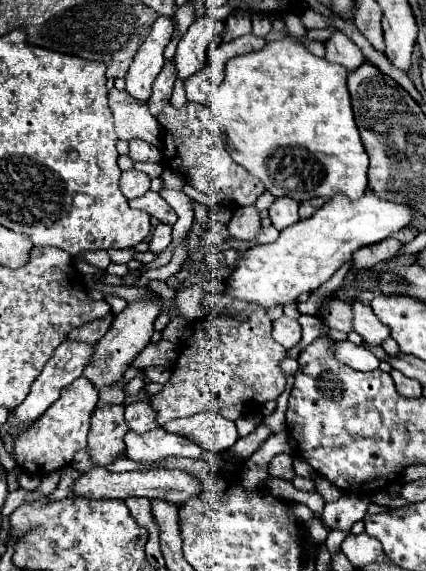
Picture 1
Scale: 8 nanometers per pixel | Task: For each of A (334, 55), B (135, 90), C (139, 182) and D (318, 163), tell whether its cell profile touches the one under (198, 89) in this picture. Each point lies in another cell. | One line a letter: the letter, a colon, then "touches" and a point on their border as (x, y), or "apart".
A: apart
B: apart
C: apart
D: touches (213, 87)

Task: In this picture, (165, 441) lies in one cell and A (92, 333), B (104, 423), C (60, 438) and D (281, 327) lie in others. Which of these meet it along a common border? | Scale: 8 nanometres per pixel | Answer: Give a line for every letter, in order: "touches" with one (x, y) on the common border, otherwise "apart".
A: apart
B: touches (124, 442)
C: apart
D: apart

